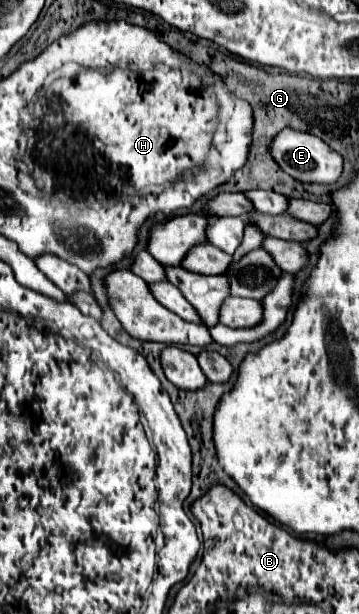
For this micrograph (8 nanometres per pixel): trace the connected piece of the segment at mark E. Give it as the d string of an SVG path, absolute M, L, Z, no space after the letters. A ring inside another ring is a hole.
M286 128L278 132L274 140L270 140L270 156L274 162L292 178L300 182L322 182L322 184L332 184L338 180L342 172L342 158L338 152L334 152L328 144L318 140L318 136L304 134L292 128Z

